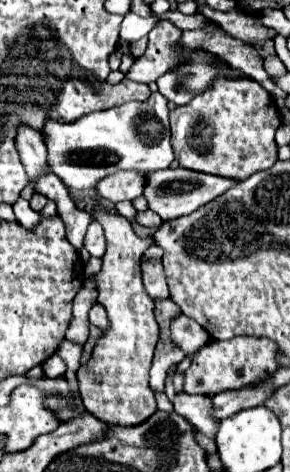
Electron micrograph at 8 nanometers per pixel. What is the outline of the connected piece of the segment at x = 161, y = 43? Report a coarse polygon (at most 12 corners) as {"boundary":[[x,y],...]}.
{"boundary":[[165,20],[148,34],[127,77],[151,83],[175,69],[181,31]]}

